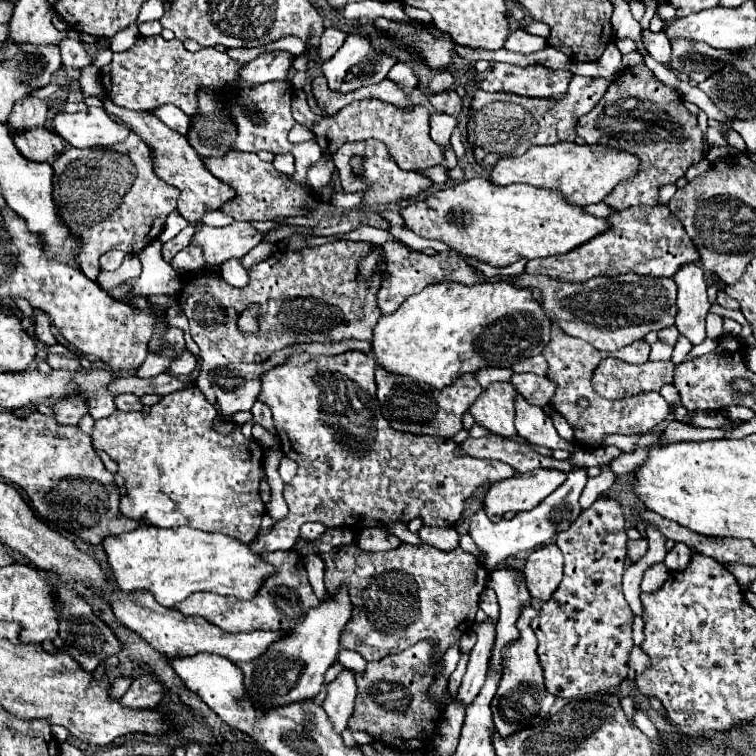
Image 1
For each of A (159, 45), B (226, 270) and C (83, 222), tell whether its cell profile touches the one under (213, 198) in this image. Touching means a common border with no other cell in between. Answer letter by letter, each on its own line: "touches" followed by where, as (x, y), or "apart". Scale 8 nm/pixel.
A: touches (124, 107)
B: apart
C: touches (166, 183)

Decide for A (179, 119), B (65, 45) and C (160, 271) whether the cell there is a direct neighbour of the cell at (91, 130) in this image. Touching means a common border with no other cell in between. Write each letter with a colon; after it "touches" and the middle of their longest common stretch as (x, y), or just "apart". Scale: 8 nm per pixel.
A: apart
B: apart
C: apart

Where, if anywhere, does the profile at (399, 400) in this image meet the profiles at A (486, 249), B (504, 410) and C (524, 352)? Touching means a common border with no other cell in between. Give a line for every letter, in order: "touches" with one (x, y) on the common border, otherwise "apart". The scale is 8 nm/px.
A: apart
B: touches (475, 400)
C: touches (420, 380)

